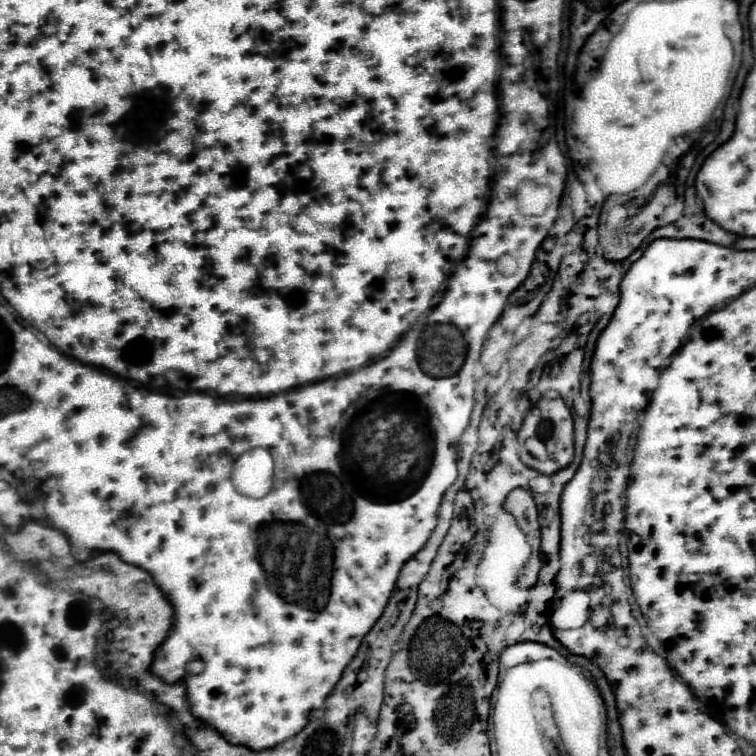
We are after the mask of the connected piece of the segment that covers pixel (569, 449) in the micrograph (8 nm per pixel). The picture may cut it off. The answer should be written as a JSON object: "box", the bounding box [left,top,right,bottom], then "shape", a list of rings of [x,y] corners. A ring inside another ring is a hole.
{"box":[518,399,574,475],"shape":[[[540,399],[526,415],[522,429],[518,433],[518,443],[520,443],[520,459],[524,465],[544,473],[544,475],[554,475],[556,471],[564,469],[570,465],[572,457],[574,457],[574,421],[572,421],[572,413],[566,407],[566,403],[562,399]],[[528,437],[538,437],[540,441],[544,441],[546,449],[548,449],[548,459],[546,461],[538,461],[536,457],[532,457],[526,447],[524,441]]]}

